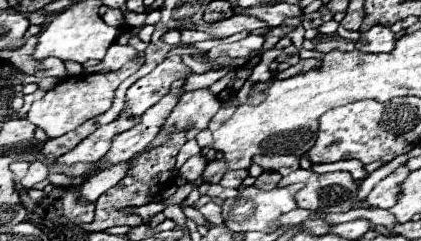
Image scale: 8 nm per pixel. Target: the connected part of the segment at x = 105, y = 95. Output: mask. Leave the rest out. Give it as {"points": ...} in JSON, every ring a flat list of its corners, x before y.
{"points":[[134,61,134,63,126,63,124,67,120,67,118,71,110,71,110,73,92,73,92,75,76,75,76,77,68,77,64,81,60,81,54,89,50,89,42,99,34,101,26,119,38,127,44,129,44,133,54,139,60,137,68,131,74,131,76,127,80,127,84,121,106,113,112,107,114,101,114,91,116,87,128,79,132,73,136,73,140,69,142,61]]}

